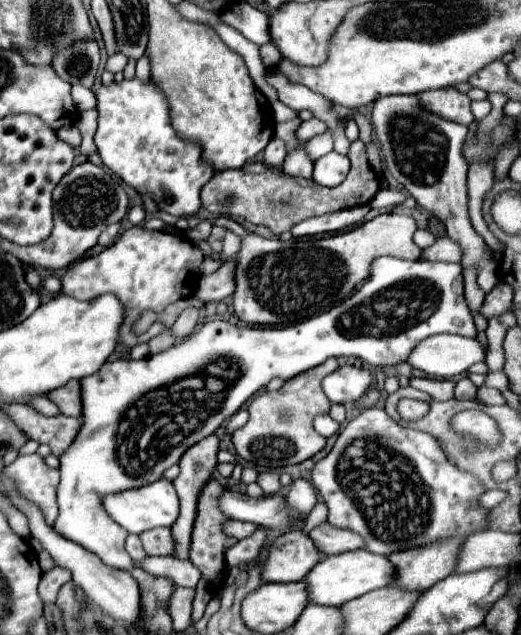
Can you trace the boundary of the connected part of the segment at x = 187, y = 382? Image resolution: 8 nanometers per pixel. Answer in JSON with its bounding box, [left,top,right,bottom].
[55,256,477,570]

